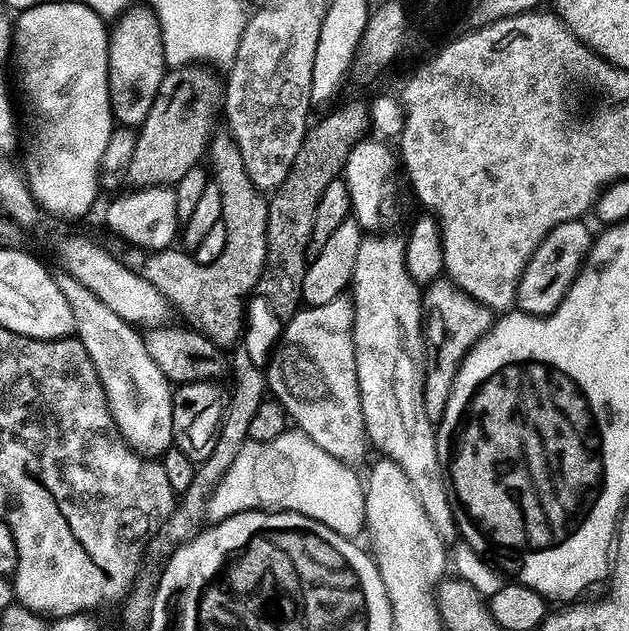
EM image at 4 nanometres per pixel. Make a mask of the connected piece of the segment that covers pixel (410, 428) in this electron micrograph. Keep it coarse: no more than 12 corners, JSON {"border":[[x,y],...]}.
{"border":[[363,236],[350,284],[369,442],[446,541],[456,513],[424,409],[423,292],[406,241]]}

